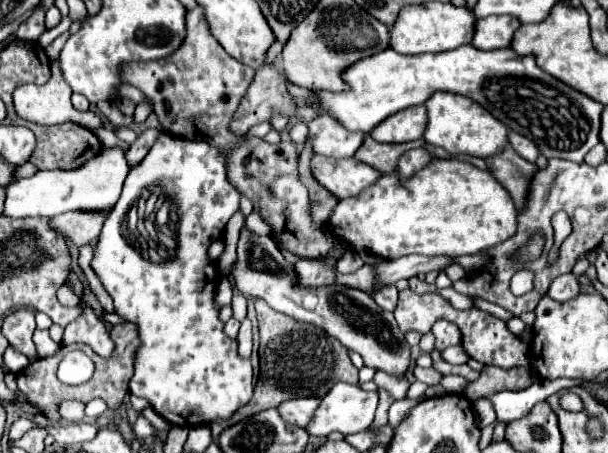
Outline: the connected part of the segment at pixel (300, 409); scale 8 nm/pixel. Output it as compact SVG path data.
M295 398L295 400L287 400L287 402L283 402L279 406L279 412L281 412L285 422L305 428L307 422L311 422L319 402L321 402L319 398Z

